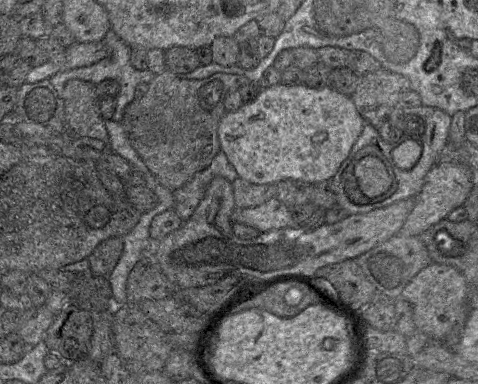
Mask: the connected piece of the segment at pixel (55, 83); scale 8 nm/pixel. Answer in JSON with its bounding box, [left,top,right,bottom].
[49,29,155,121]

